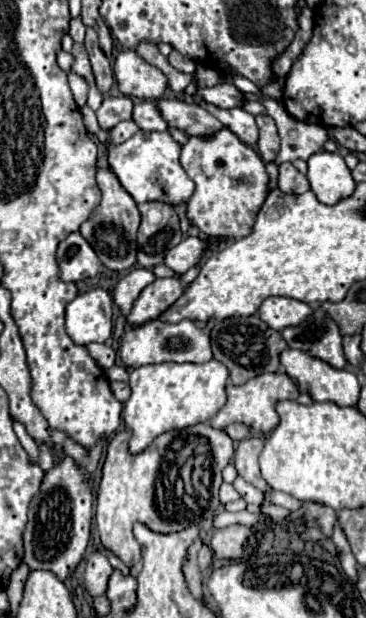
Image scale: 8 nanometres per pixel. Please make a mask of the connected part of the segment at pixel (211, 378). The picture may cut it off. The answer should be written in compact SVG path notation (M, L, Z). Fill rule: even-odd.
M210 360L206 364L168 362L134 368L128 382L132 394L122 408L124 424L132 432L128 450L138 454L164 432L184 430L188 426L208 422L226 404L226 380L228 368L218 360Z

